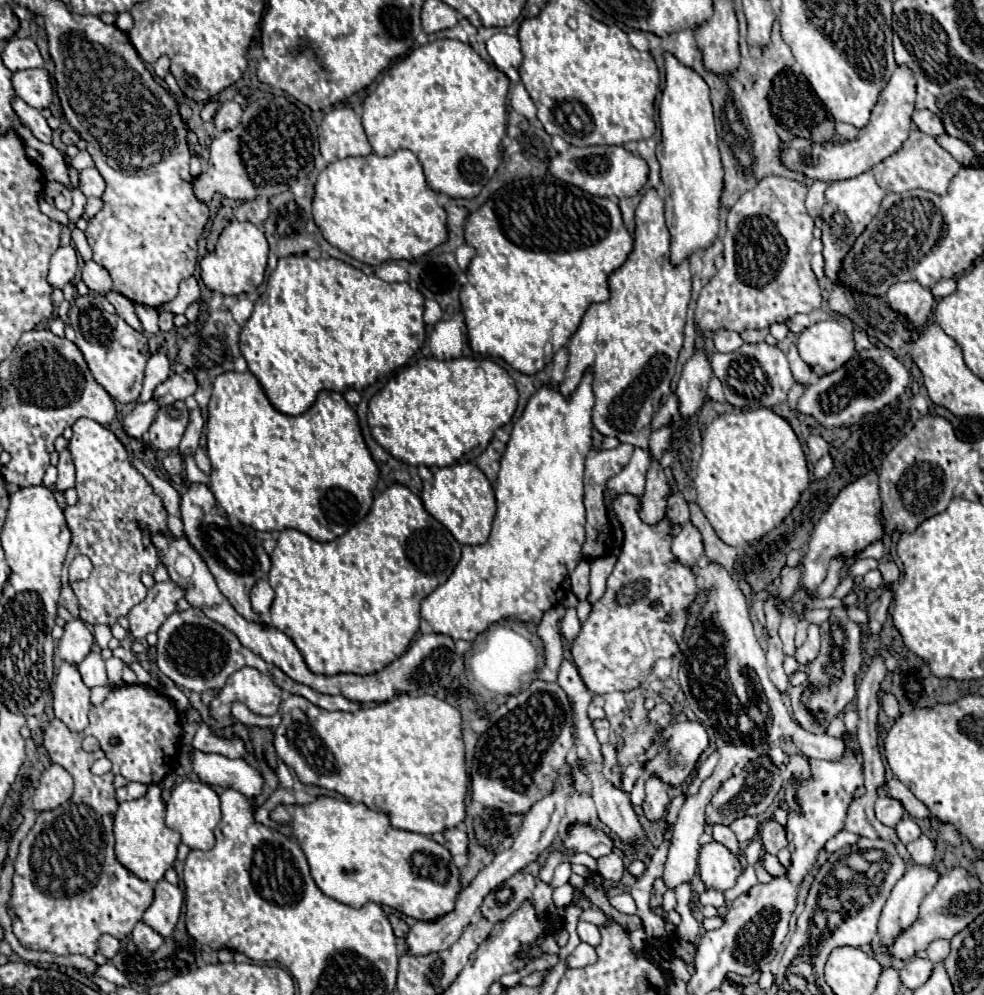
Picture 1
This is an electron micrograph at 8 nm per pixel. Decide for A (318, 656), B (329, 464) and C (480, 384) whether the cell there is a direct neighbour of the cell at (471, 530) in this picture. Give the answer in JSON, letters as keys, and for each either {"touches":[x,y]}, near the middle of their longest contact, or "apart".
{"A":{"touches":[438,521]},"B":"apart","C":{"touches":[447,465]}}

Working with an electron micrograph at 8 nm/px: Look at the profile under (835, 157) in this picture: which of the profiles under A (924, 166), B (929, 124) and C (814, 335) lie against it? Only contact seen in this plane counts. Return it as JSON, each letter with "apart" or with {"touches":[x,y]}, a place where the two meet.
{"A":{"touches":[894,151]},"B":{"touches":[912,115]},"C":"apart"}

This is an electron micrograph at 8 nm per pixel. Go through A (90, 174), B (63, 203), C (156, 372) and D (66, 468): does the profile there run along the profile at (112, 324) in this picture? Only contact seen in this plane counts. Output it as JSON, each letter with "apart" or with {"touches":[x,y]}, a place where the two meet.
{"A":"apart","B":"apart","C":{"touches":[144,376]},"D":"apart"}

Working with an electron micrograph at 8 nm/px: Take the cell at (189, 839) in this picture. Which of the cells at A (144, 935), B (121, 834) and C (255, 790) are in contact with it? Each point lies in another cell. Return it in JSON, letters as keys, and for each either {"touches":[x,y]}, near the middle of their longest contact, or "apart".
{"A":"apart","B":{"touches":[170,827]},"C":{"touches":[203,781]}}

